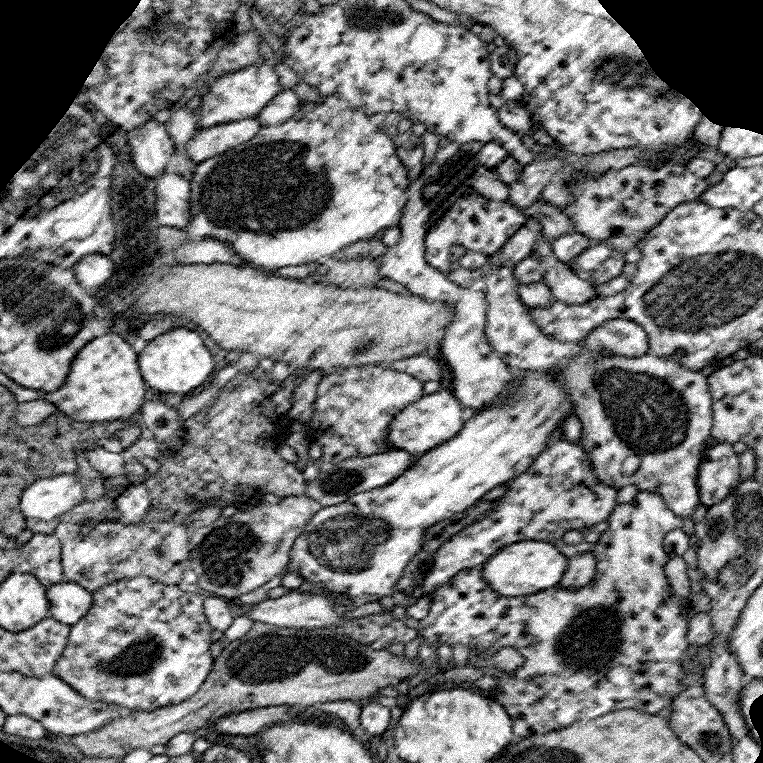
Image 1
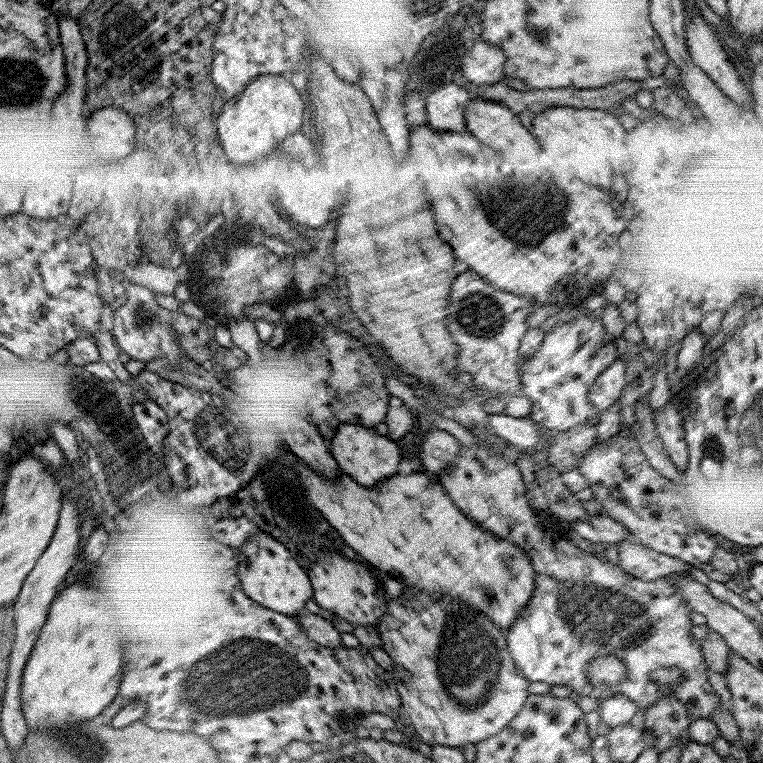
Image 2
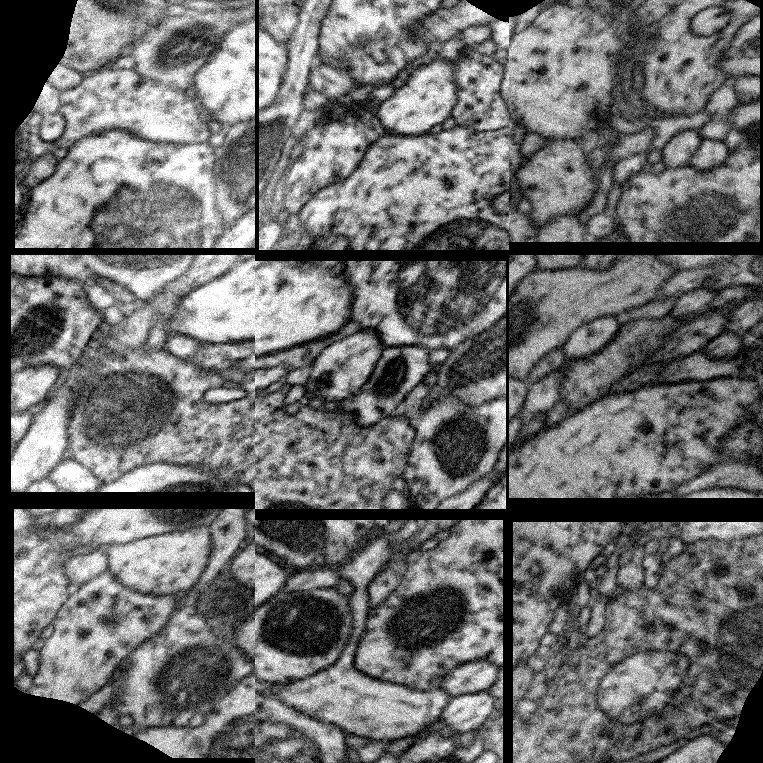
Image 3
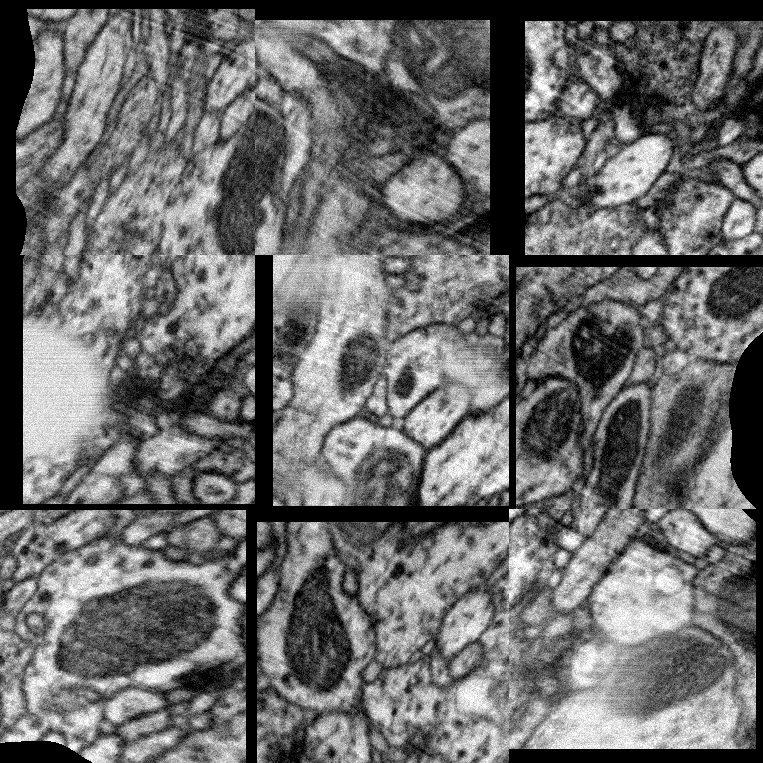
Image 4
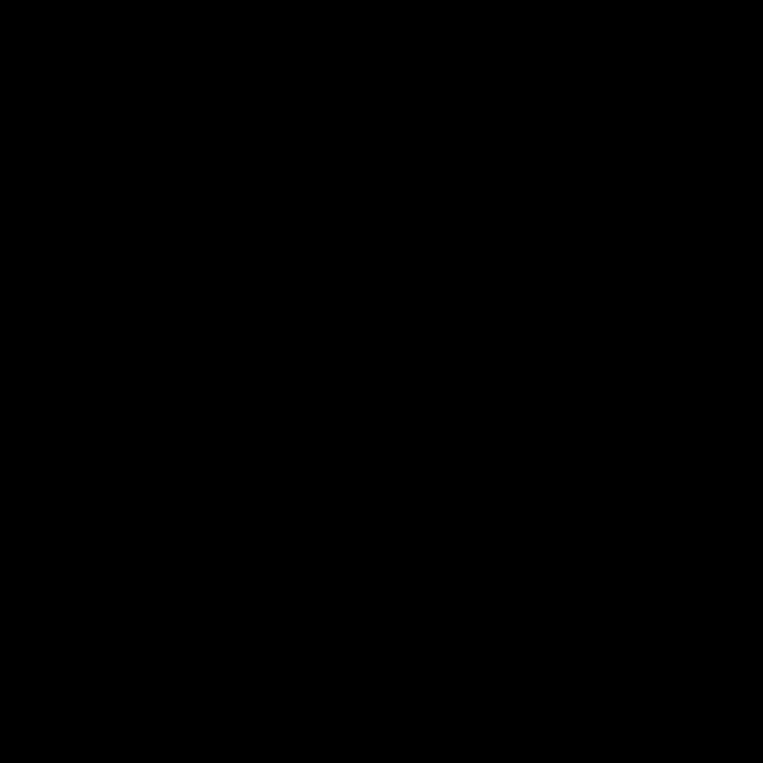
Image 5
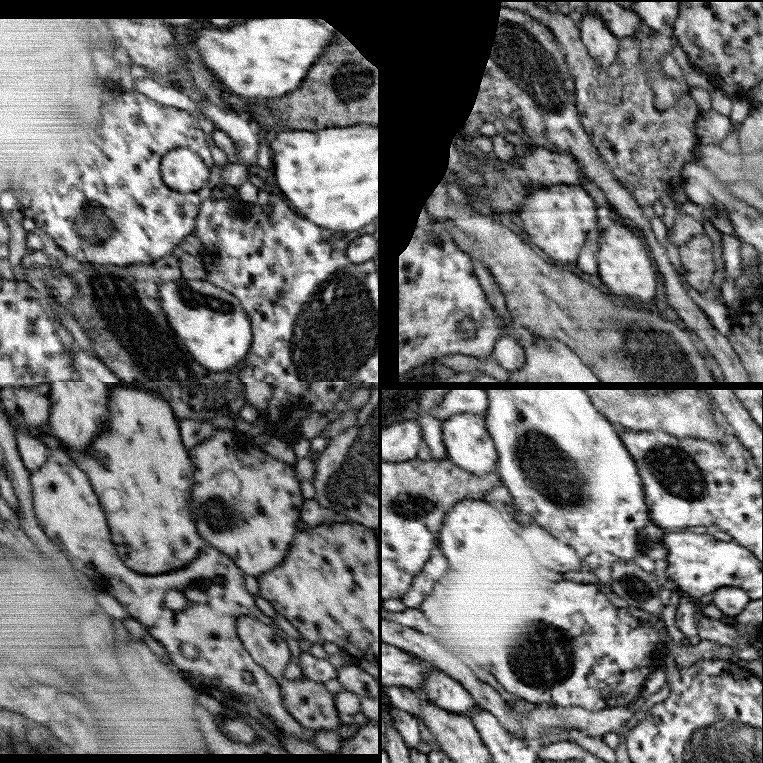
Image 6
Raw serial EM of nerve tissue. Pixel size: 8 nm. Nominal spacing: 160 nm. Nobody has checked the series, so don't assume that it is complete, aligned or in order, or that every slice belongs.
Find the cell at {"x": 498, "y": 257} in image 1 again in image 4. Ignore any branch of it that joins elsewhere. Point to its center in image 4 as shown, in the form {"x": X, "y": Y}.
{"x": 162, "y": 455}

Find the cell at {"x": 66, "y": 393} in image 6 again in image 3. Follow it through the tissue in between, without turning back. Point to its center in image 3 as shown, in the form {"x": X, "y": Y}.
{"x": 339, "y": 370}

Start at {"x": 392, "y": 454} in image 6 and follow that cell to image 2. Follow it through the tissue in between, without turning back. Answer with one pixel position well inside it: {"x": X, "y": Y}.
{"x": 485, "y": 63}

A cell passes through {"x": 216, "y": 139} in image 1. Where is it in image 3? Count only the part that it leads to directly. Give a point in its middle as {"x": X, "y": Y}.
{"x": 475, "y": 676}

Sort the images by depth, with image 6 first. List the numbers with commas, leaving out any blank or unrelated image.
6, 2, 1, 4, 3

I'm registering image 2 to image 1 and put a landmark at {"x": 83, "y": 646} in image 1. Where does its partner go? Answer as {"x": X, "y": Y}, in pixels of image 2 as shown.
{"x": 7, "y": 237}

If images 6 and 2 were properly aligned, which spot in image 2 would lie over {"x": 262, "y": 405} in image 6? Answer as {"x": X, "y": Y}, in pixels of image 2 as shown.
{"x": 355, "y": 650}

